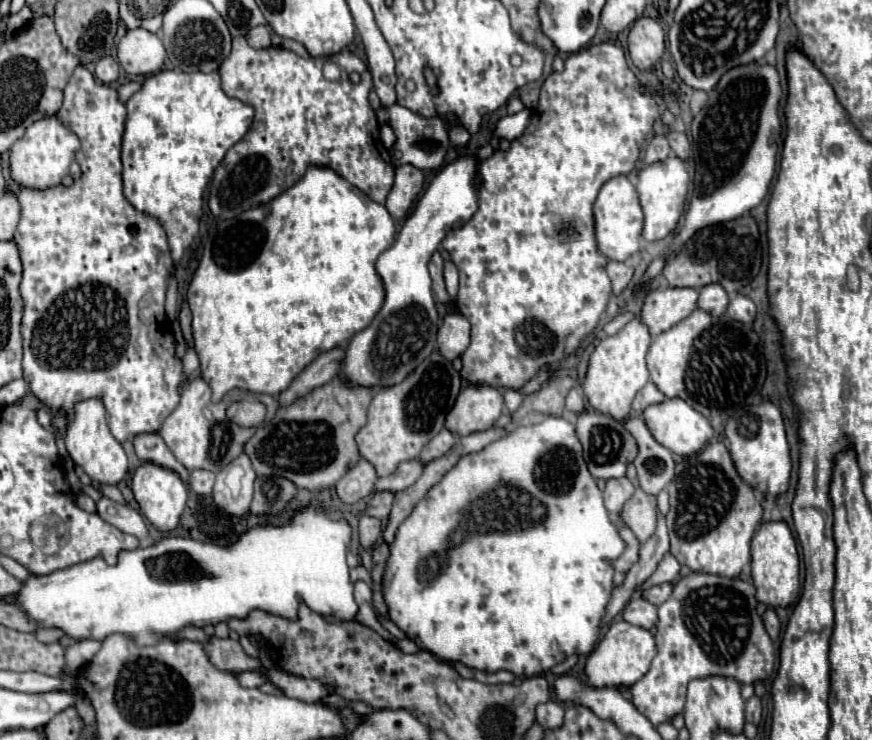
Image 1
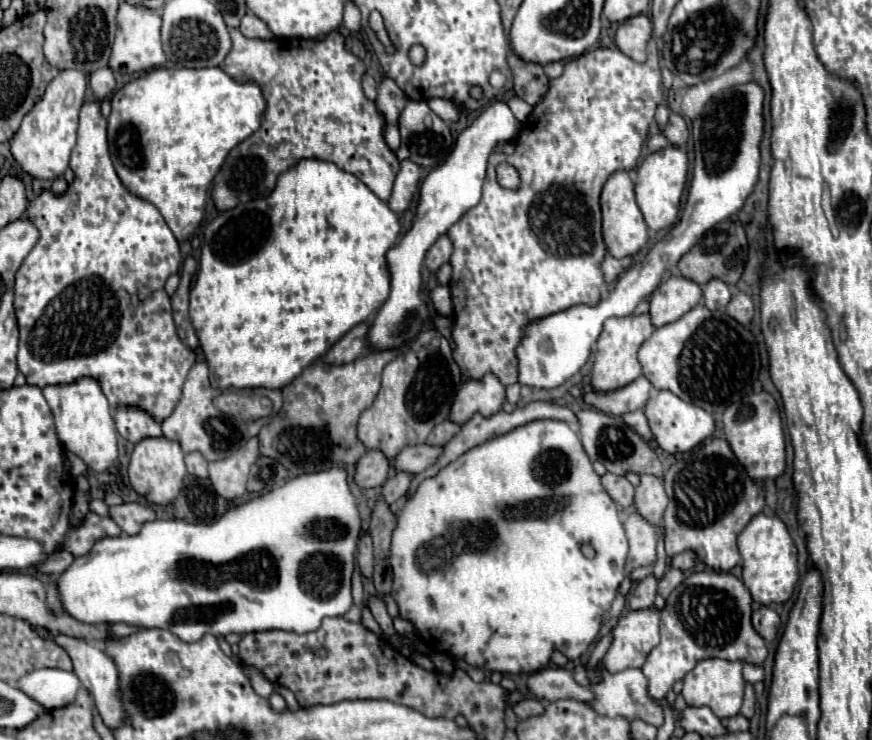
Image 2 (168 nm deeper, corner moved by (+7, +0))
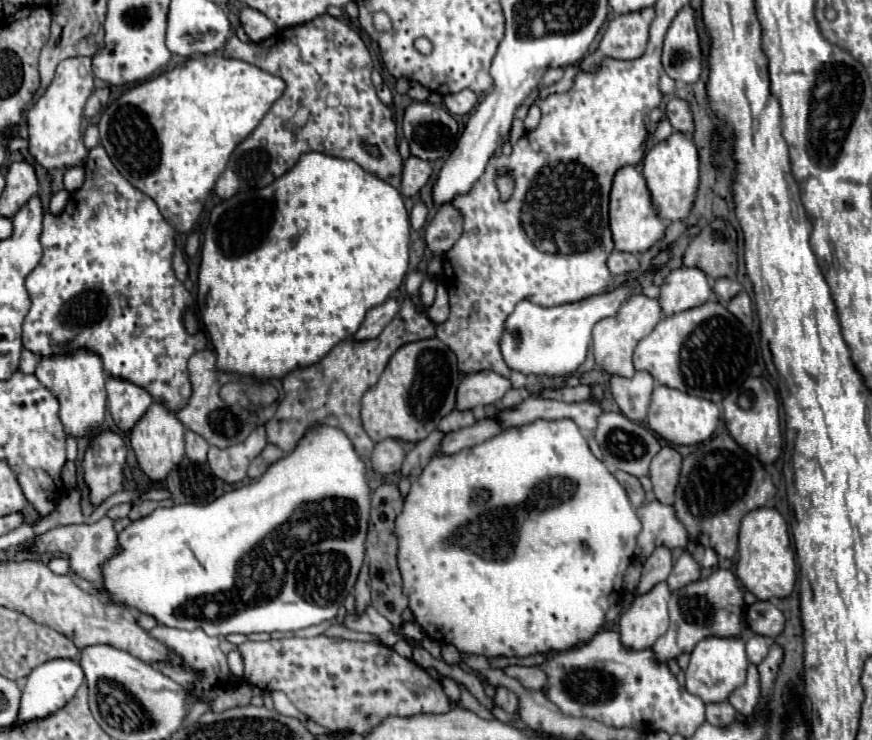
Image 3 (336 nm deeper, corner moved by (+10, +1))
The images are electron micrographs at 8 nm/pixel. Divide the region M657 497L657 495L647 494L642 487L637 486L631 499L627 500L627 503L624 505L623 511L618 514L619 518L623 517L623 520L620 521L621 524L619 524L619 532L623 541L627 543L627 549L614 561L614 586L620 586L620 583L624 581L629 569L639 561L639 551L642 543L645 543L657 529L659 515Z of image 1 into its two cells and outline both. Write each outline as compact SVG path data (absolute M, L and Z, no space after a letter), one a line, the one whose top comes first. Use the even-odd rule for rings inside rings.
M637 486L631 499L624 505L623 511L618 514L619 518L623 517L621 524L630 527L640 543L645 543L657 529L657 497L647 494L642 487Z
M619 524L619 532L623 541L627 543L627 549L614 561L614 586L620 586L629 569L639 561L639 551L642 545L627 525Z

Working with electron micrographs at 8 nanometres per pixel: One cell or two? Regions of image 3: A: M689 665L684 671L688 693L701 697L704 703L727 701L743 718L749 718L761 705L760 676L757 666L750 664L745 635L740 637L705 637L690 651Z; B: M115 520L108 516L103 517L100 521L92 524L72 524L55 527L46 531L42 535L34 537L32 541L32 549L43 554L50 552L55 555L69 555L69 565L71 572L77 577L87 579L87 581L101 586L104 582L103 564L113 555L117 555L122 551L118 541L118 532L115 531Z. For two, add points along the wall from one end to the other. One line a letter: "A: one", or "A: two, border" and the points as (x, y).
A: two, border (750, 664), (746, 668), (744, 681), (726, 698), (727, 700)
B: one

